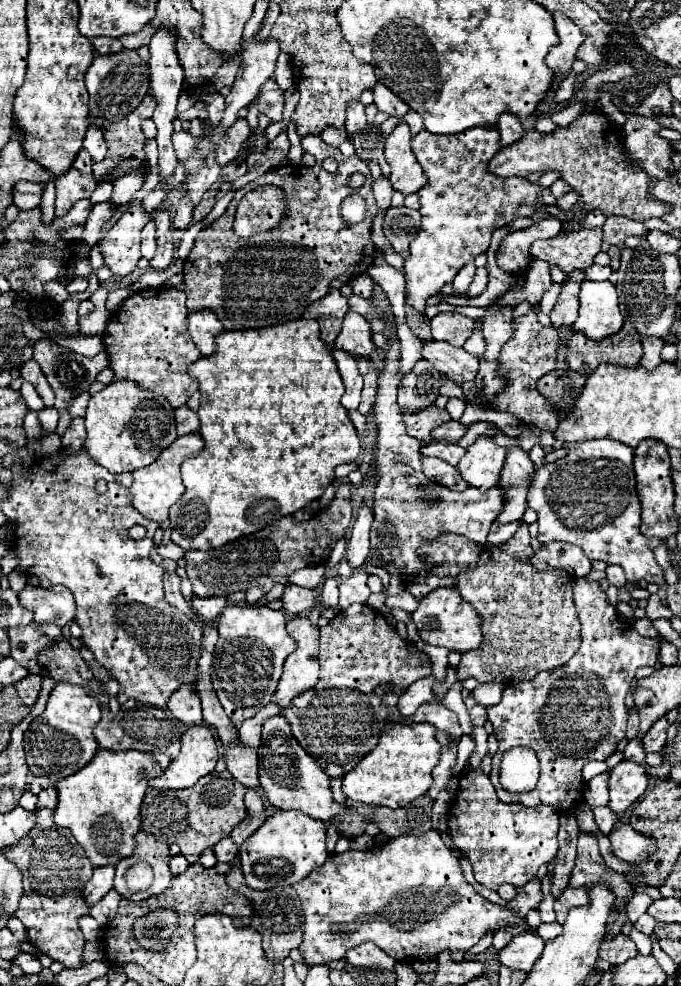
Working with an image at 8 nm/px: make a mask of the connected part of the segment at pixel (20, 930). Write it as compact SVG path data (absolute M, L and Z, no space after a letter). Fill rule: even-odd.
M11 917L8 921L7 927L17 937L19 941L27 939L27 931L23 923L16 917Z

